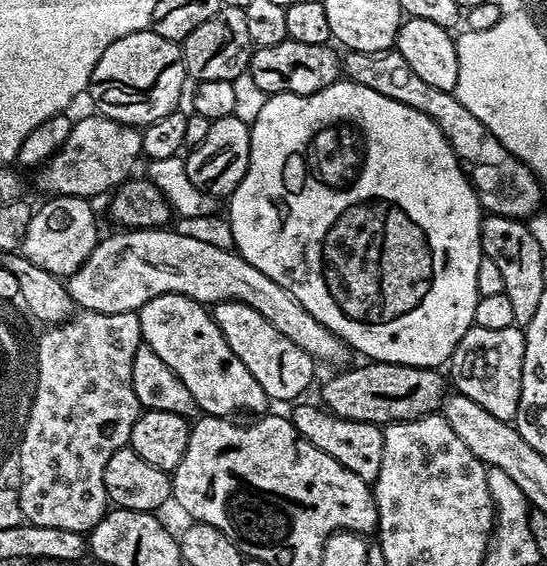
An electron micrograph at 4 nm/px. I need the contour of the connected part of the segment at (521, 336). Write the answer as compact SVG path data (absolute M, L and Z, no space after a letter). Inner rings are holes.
M474 325L455 345L447 364L447 375L452 386L453 383L457 386L454 387L456 394L471 397L471 401L483 405L491 417L513 421L519 409L524 352L525 332L522 328L514 325L507 329L483 329Z

